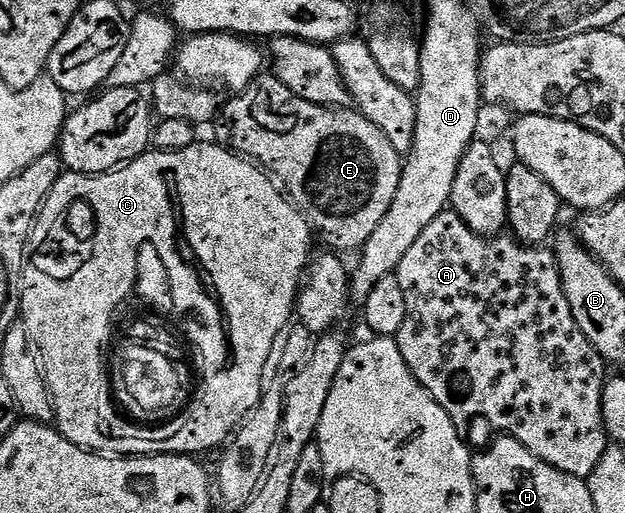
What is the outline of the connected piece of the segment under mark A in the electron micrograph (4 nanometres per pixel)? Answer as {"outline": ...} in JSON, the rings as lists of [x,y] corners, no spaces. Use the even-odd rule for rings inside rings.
{"outline":[[[447,211],[436,215],[428,227],[420,234],[420,239],[412,243],[408,255],[400,259],[396,275],[400,279],[400,288],[404,290],[404,300],[408,312],[404,315],[404,323],[400,327],[396,338],[400,347],[400,355],[404,355],[404,363],[416,375],[416,379],[426,388],[428,395],[454,421],[454,424],[462,427],[465,421],[474,421],[477,417],[483,417],[491,421],[498,428],[499,434],[507,437],[515,437],[532,455],[536,455],[544,463],[556,467],[573,477],[588,479],[592,471],[596,471],[596,463],[600,463],[600,457],[604,455],[608,444],[608,434],[604,423],[604,411],[602,400],[604,399],[604,387],[608,380],[608,362],[606,358],[592,347],[588,335],[580,331],[580,323],[576,323],[576,315],[572,315],[572,307],[568,307],[568,295],[564,295],[564,283],[560,279],[560,267],[554,258],[553,248],[539,247],[536,245],[523,245],[521,241],[510,235],[486,235],[476,232],[460,215]]]}

